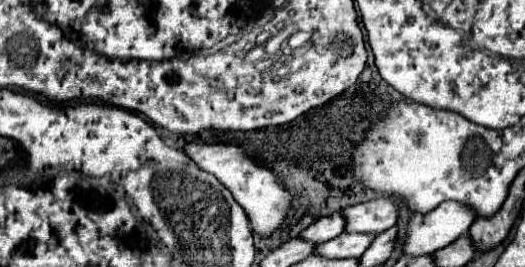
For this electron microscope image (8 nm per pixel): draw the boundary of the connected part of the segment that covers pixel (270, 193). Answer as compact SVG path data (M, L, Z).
M189 142L185 144L185 154L205 172L211 172L237 200L237 204L247 212L253 230L259 236L271 236L285 222L293 194L283 186L283 182L271 174L269 168L257 164L247 156L247 150L237 144L207 144L207 142Z

